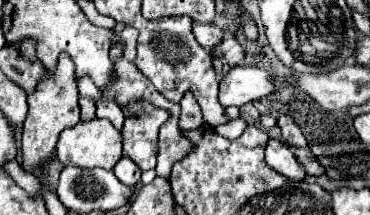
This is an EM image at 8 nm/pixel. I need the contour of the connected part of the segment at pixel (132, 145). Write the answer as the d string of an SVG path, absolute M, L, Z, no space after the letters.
M130 103L128 111L136 113L138 119L126 119L124 121L122 149L142 171L154 169L156 166L156 151L158 151L158 129L170 119L170 113L166 109L156 109L148 103Z

